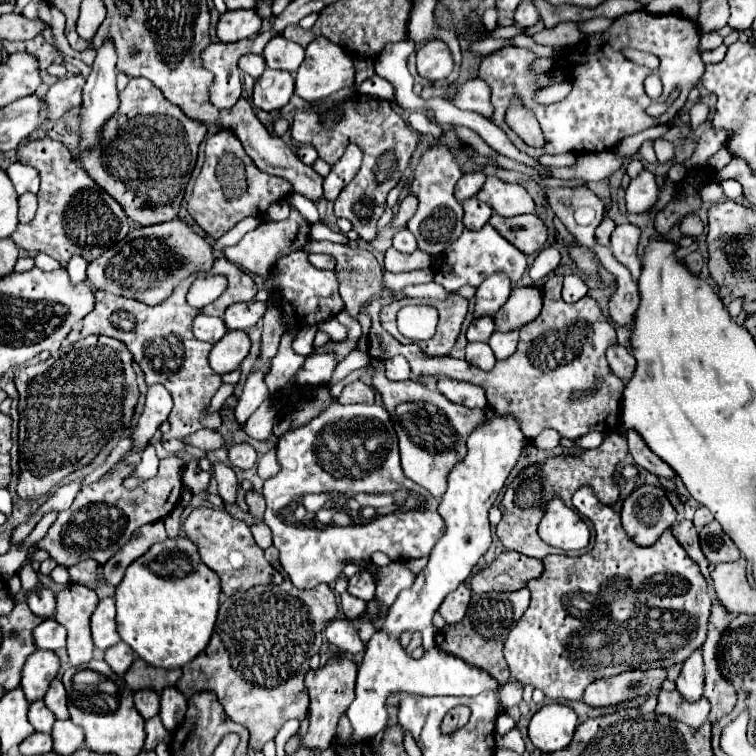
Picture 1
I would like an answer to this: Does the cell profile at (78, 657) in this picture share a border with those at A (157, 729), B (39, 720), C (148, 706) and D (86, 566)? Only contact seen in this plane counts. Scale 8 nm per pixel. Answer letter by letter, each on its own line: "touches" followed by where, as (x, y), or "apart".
A: apart
B: apart
C: apart
D: touches (79, 583)

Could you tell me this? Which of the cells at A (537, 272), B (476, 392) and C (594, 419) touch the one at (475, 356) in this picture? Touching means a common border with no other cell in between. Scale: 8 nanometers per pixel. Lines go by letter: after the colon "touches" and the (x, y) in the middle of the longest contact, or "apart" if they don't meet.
A: apart
B: apart
C: touches (480, 367)

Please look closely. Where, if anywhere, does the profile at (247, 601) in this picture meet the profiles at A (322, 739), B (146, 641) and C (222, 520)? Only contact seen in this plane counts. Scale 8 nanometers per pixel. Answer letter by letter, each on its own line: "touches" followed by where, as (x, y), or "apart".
A: touches (307, 691)
B: touches (210, 637)
C: touches (257, 585)

